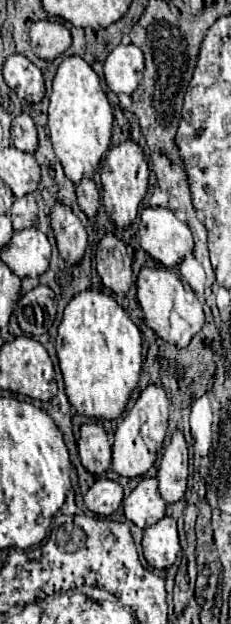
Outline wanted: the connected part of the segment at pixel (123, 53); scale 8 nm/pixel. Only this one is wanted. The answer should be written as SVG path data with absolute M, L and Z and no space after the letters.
M117 45L105 59L105 81L113 93L131 95L143 79L143 53L137 45Z

